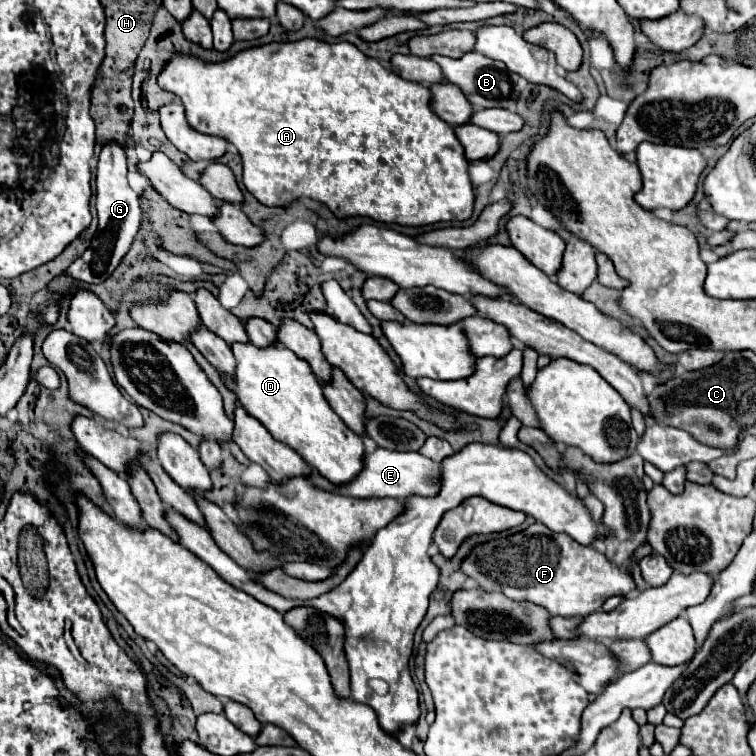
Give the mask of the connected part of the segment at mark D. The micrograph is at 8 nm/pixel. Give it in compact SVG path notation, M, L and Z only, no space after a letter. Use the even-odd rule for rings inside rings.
M234 342L230 348L236 358L236 370L234 374L220 374L220 378L238 396L244 410L260 420L276 440L294 448L330 482L350 482L362 470L362 438L344 426L342 418L330 408L308 362L280 344L260 348L252 342Z

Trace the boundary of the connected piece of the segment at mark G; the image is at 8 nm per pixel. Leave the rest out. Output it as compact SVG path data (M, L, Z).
M108 142L100 152L96 170L96 210L98 210L98 232L92 238L90 248L72 262L66 270L72 278L86 284L104 282L128 252L138 228L140 228L140 198L126 180L126 154L118 142Z

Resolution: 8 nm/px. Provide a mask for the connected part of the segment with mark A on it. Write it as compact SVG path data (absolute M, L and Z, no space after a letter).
M304 38L298 42L270 42L254 48L246 48L236 52L232 58L222 62L202 62L202 58L192 54L172 54L170 64L166 64L158 76L160 88L180 96L186 108L188 124L204 134L220 136L234 144L242 156L244 164L244 186L266 206L286 206L296 198L308 196L326 204L338 218L344 216L368 216L386 224L402 224L402 226L424 226L436 222L450 220L466 220L472 214L474 190L468 178L468 160L464 158L464 150L454 134L454 130L440 120L428 106L430 90L418 82L402 80L392 70L386 70L378 60L362 54L352 42L324 42L318 38Z

